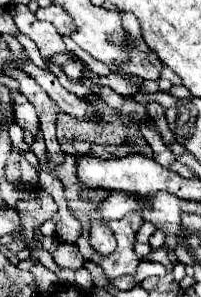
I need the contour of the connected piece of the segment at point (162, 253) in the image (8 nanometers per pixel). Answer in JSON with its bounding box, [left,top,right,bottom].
[141,247,173,273]

